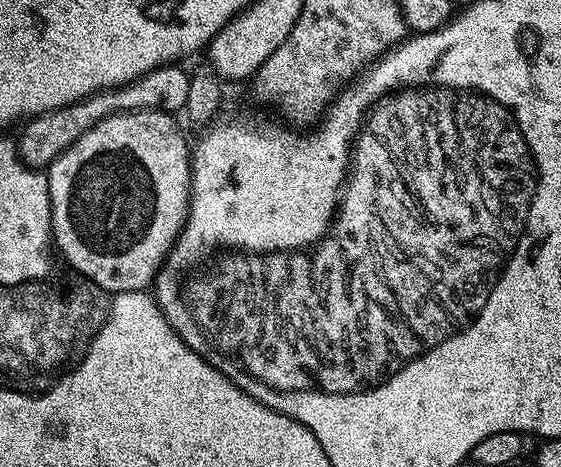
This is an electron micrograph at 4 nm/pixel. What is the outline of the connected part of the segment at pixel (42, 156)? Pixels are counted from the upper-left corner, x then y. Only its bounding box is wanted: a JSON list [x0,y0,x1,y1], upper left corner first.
[17,65,191,168]

